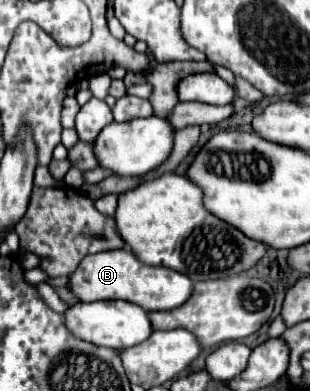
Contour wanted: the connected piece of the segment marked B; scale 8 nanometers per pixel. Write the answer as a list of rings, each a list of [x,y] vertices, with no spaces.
[[[129,249],[101,251],[85,257],[79,271],[71,275],[71,289],[81,301],[103,301],[103,299],[125,299],[141,305],[145,311],[169,311],[181,307],[193,293],[193,283],[187,275],[167,267],[151,267],[141,263]]]

